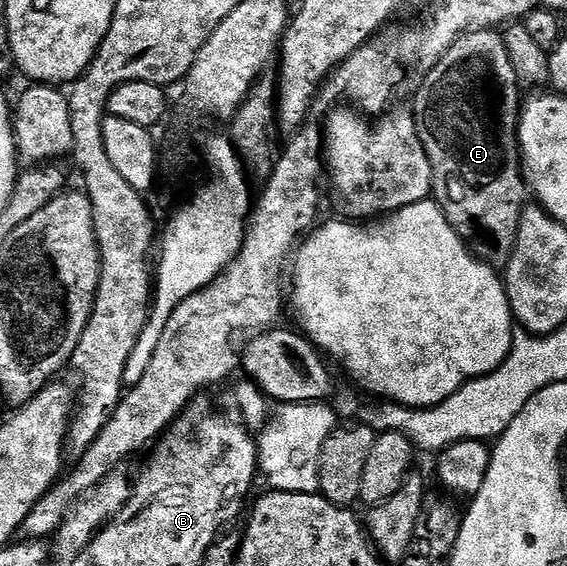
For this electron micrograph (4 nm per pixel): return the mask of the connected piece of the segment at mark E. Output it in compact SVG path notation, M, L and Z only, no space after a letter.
M498 29L470 30L468 34L462 34L460 38L445 52L430 72L422 75L419 91L415 94L415 127L417 136L421 136L421 144L429 156L429 164L433 168L433 200L443 210L443 214L449 220L449 224L459 234L459 237L467 243L467 249L480 258L486 266L505 268L509 264L509 256L513 256L513 244L517 244L517 228L523 215L525 199L529 191L524 183L521 173L521 155L519 153L519 115L521 113L521 97L519 90L521 84L513 72L513 64L509 64L509 52L505 48L505 40Z

